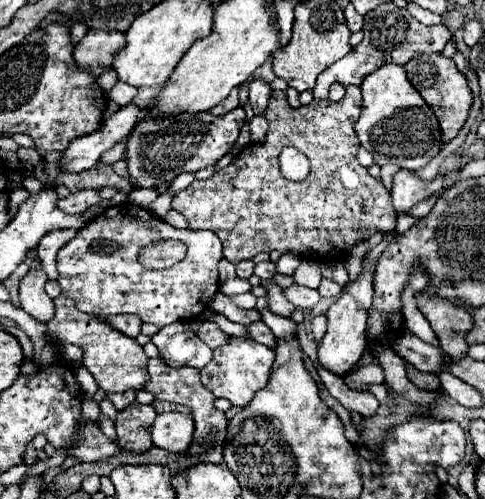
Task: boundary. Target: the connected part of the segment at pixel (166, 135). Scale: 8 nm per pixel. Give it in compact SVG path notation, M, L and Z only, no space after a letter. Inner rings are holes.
M239 106L225 116L213 116L211 112L181 112L177 116L149 116L143 110L143 118L137 122L127 140L125 162L129 170L129 184L133 188L155 188L157 184L169 184L179 172L197 172L213 166L235 144L239 130L245 122L245 110Z

